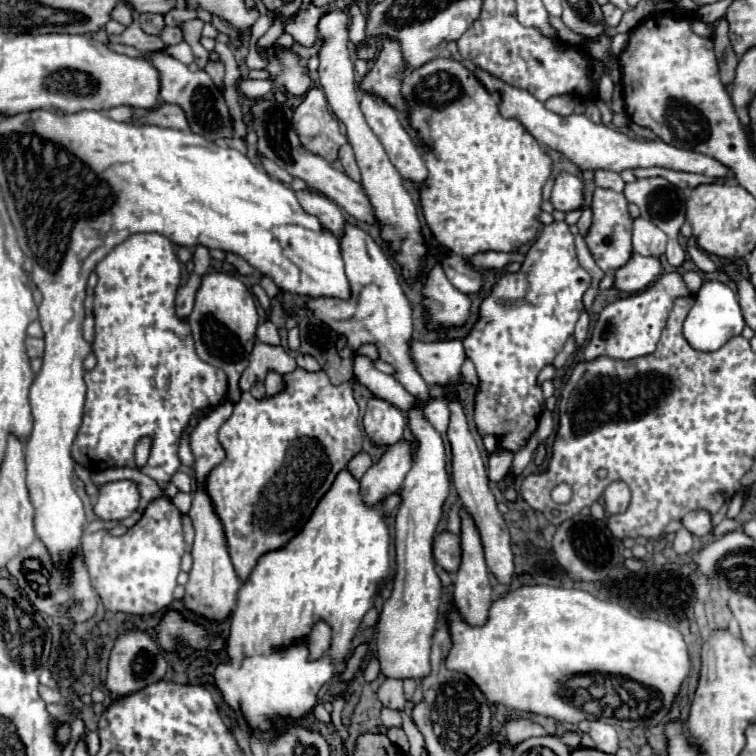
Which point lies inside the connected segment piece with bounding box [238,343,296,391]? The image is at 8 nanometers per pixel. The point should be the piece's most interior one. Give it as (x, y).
(264, 357)

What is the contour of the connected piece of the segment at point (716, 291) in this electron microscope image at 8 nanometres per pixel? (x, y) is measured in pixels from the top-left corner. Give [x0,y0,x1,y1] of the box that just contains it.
[682,281,746,351]

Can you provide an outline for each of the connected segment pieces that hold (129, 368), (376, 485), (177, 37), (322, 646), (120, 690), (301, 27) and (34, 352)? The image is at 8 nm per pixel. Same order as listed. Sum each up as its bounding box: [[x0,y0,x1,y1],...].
[[72,233,228,489],[360,439,412,505],[160,27,184,45],[304,621,332,661],[106,631,168,701],[280,5,332,45],[26,337,44,359]]

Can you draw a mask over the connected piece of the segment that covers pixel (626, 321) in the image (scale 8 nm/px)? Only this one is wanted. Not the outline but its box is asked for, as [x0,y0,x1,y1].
[584,273,690,361]

